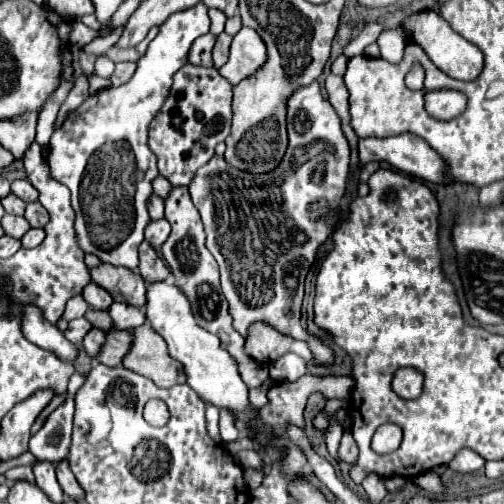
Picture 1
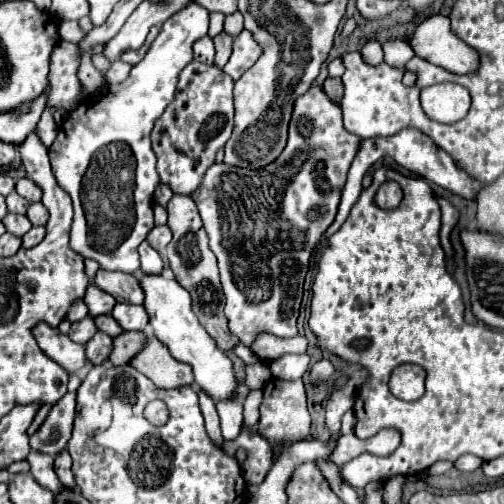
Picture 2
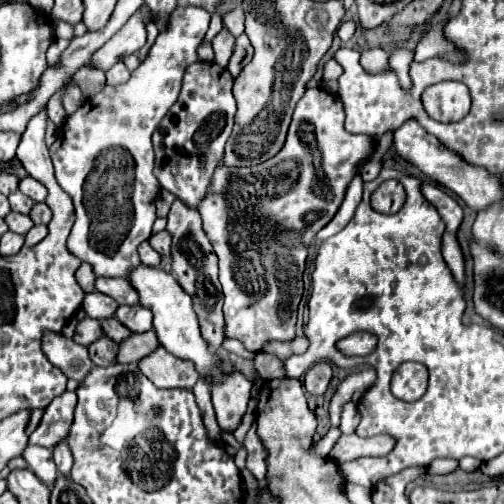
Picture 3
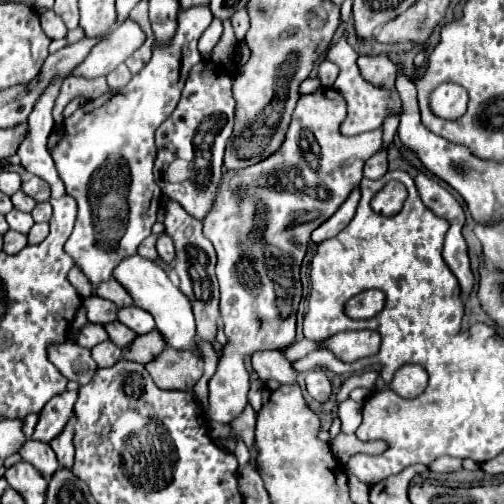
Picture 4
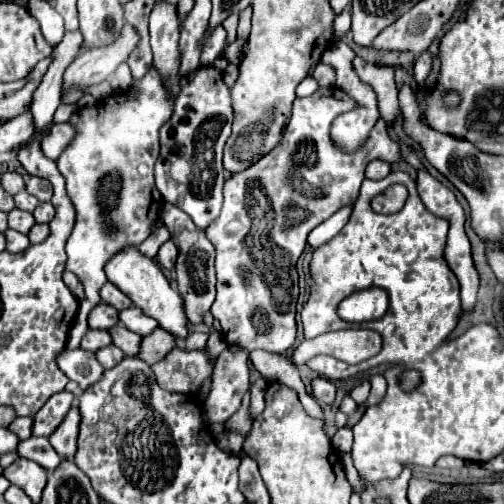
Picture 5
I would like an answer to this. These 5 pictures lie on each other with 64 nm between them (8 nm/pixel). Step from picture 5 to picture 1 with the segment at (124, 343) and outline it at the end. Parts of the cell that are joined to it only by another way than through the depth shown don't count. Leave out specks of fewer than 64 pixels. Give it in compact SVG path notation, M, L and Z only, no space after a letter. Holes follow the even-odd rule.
M88 310L86 312L86 320L90 320L96 328L100 328L100 330L104 330L104 332L110 332L114 326L112 326L112 318L110 318L110 314L108 312L96 312L96 310Z

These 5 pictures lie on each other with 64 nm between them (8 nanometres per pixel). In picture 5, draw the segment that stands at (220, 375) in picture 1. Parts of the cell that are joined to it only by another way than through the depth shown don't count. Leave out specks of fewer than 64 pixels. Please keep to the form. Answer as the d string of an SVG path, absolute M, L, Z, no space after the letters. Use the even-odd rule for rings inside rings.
M124 246L120 252L116 252L104 266L104 272L108 276L108 282L112 282L118 290L122 290L136 308L144 310L146 316L158 320L158 324L184 340L190 332L186 330L186 314L184 314L184 304L180 294L170 286L166 276L162 274L160 266L156 266L156 260L144 256L136 246Z

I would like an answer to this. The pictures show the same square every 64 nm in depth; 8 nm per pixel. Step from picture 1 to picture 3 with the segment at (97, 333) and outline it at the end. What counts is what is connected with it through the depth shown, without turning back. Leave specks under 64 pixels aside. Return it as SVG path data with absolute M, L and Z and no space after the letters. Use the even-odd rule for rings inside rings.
M102 336L100 340L96 340L96 344L88 346L88 352L90 352L90 360L96 366L110 366L116 360L118 344L108 340L108 336Z

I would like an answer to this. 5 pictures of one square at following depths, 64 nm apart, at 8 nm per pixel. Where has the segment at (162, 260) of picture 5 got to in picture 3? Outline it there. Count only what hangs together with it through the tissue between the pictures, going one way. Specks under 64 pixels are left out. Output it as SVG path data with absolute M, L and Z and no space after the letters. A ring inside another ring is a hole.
M164 230L164 232L158 232L150 238L150 244L152 248L160 254L160 256L170 256L170 242L172 242L172 236Z

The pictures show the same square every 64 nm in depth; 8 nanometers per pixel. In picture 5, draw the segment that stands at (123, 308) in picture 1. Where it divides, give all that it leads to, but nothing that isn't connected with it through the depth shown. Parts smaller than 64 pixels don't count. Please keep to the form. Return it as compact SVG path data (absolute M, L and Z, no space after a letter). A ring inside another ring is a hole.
M134 306L126 308L124 312L120 312L120 322L128 330L132 330L132 332L136 332L140 336L148 336L150 332L154 332L158 328L154 318L148 318L140 308L134 308Z

